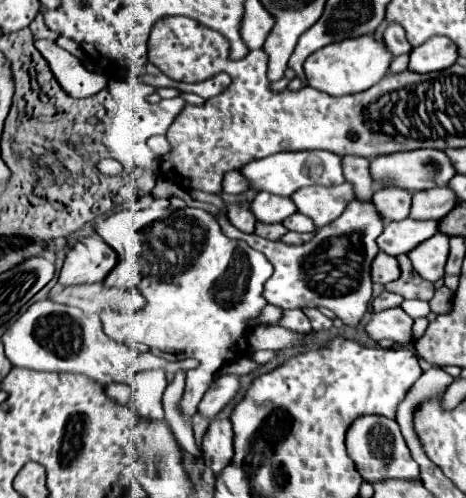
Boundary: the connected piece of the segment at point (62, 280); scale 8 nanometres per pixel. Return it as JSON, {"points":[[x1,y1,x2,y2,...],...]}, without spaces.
{"points":[[87,237,67,253,57,283,61,287,99,283,115,265,117,253,101,237]]}

